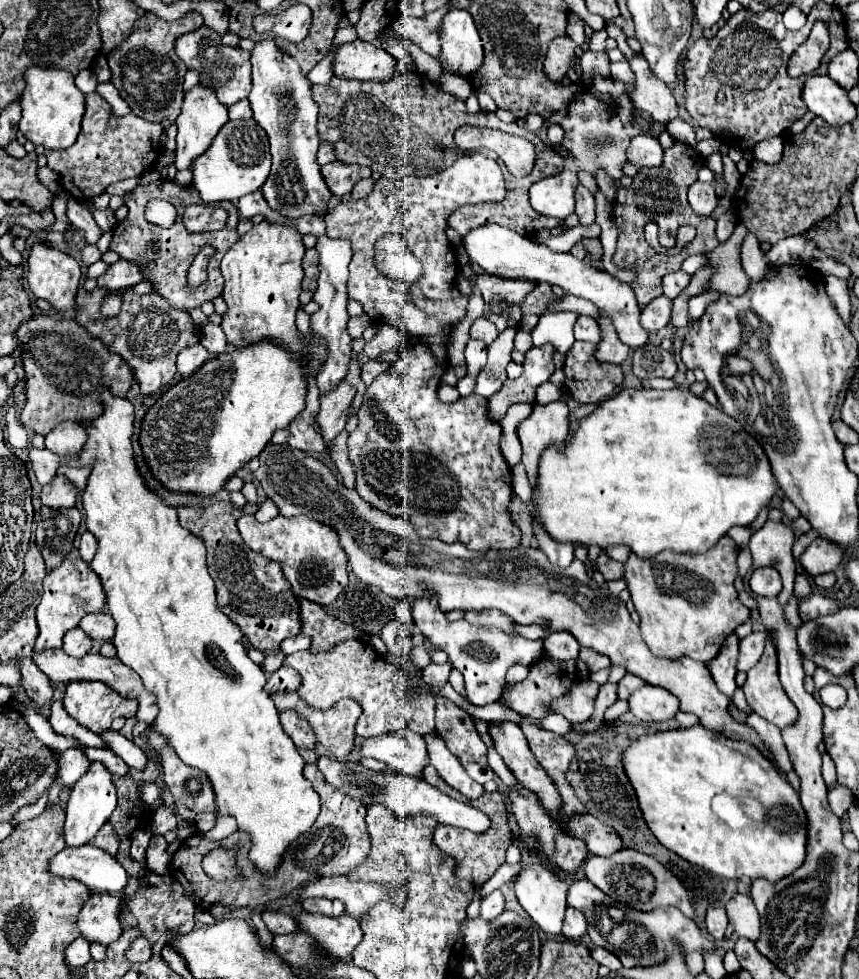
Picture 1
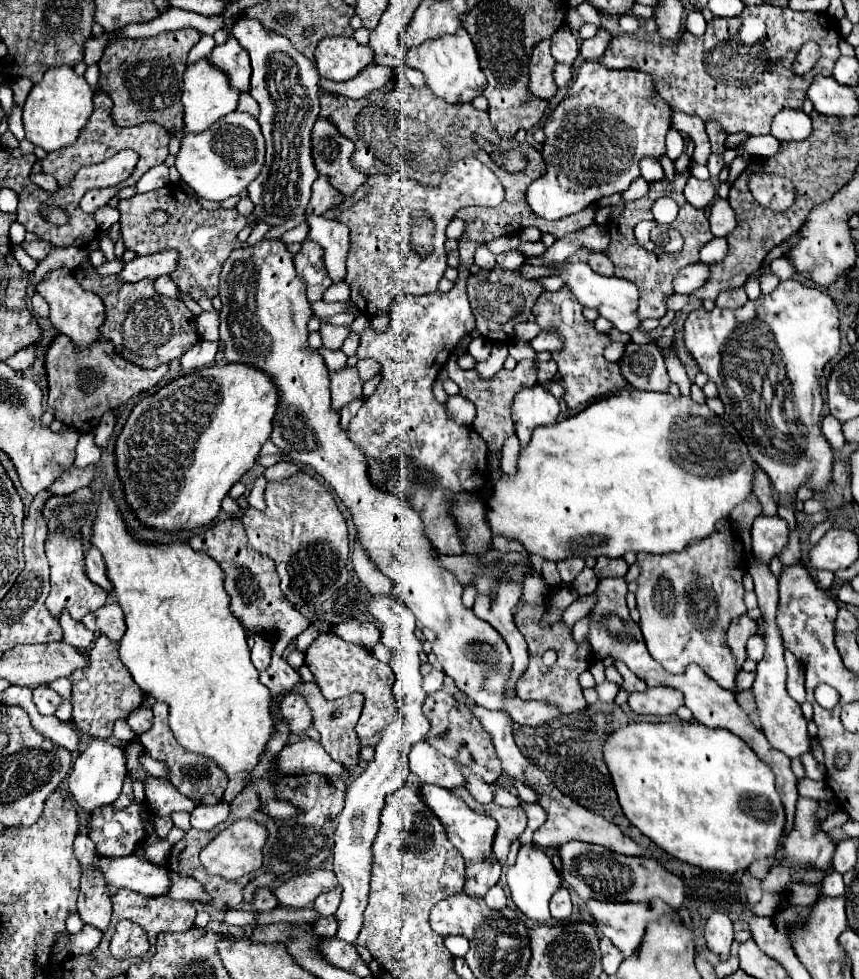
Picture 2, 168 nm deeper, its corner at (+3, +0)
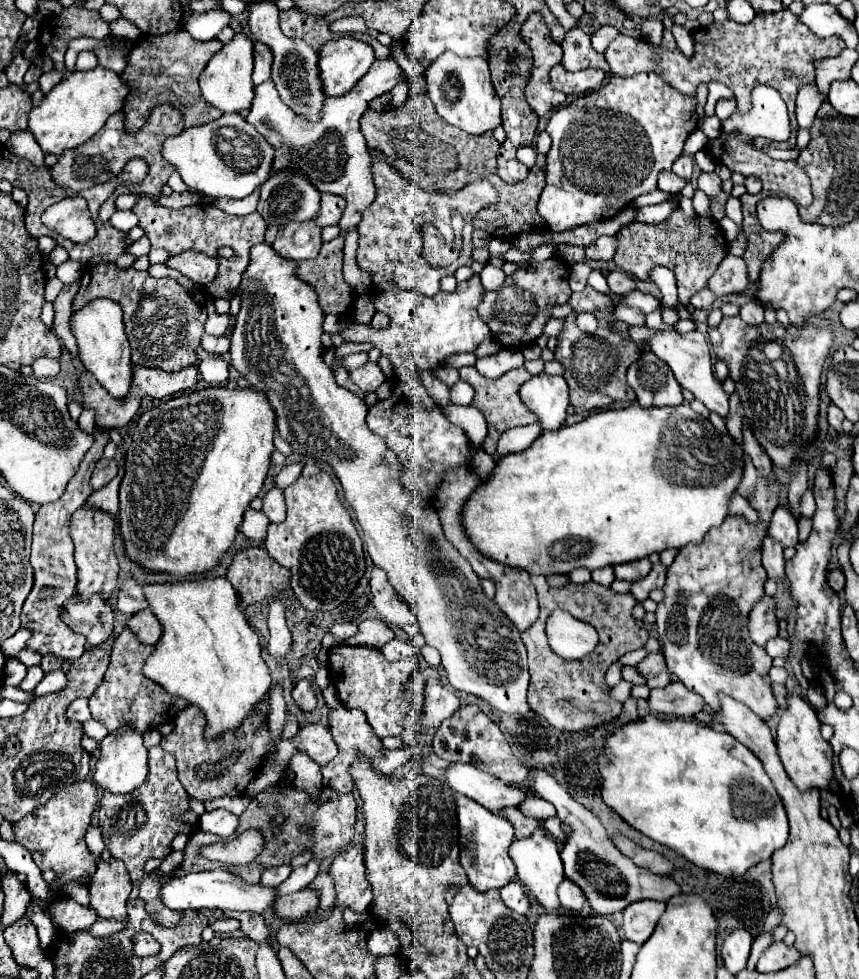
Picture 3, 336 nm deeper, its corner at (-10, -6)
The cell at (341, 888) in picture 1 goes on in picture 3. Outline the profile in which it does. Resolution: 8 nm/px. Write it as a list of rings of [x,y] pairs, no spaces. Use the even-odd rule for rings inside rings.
[[[304,888],[300,892],[282,896],[274,902],[274,912],[284,920],[300,920],[306,914],[314,914],[320,906],[320,896],[312,888]]]

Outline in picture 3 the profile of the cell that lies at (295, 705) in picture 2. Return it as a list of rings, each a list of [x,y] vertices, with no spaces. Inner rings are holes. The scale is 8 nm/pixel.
[[[300,680],[294,690],[292,690],[292,698],[296,702],[296,706],[302,712],[314,712],[316,704],[318,704],[318,696],[314,690],[314,684],[310,680]]]

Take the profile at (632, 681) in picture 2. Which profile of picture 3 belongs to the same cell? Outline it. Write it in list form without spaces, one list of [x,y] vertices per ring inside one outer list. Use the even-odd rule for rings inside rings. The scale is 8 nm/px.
[[[662,652],[648,654],[636,668],[646,678],[648,688],[664,688],[666,684],[670,684],[670,672],[664,664]]]

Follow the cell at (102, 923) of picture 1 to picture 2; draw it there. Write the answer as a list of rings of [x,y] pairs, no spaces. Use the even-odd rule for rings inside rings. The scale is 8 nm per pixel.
[[[81,870],[81,892],[77,912],[85,924],[107,930],[111,920],[111,892],[99,870]]]

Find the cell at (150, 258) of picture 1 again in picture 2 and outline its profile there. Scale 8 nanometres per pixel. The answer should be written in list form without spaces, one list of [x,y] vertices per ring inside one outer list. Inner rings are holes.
[[[165,186],[147,194],[135,194],[129,200],[121,200],[117,210],[121,212],[121,232],[127,250],[135,250],[139,256],[157,254],[159,250],[175,248],[179,252],[179,266],[171,274],[177,288],[189,294],[193,300],[201,296],[215,298],[219,272],[229,254],[239,248],[237,234],[245,228],[247,218],[237,212],[237,208],[229,210],[205,210],[199,202],[183,192],[181,186]],[[163,210],[169,214],[165,226],[155,226],[149,222],[151,212]]]

